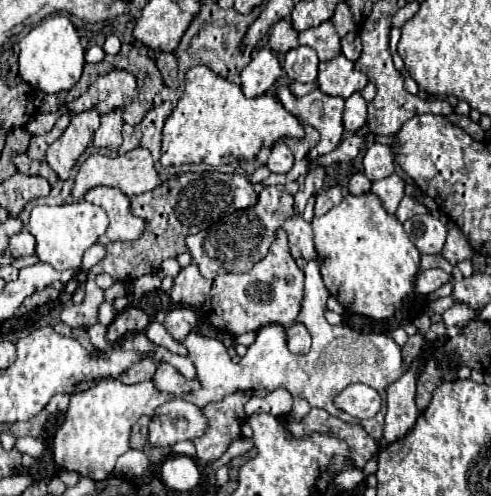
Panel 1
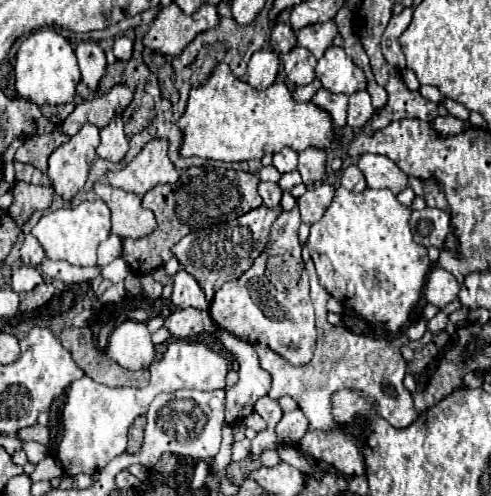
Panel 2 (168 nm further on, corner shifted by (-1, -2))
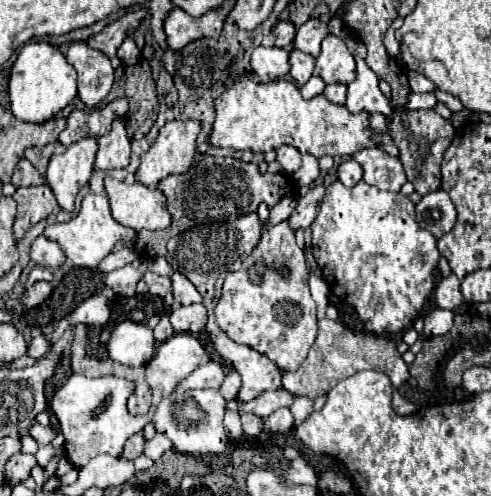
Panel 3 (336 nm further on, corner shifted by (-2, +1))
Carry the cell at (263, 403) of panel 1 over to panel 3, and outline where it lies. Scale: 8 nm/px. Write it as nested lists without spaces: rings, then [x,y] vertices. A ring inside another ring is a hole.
[[[297,397],[291,405],[291,413],[295,417],[295,425],[301,425],[301,421],[305,421],[305,417],[309,417],[313,413],[313,399],[311,397]]]

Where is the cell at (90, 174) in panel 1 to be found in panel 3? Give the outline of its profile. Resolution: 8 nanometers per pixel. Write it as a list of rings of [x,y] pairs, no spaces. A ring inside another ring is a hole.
[[[175,119],[175,121],[167,121],[161,129],[159,129],[159,137],[157,141],[151,145],[151,149],[141,157],[141,165],[137,171],[137,181],[147,185],[147,187],[157,187],[157,183],[169,175],[179,175],[179,173],[187,173],[193,157],[195,157],[195,149],[197,149],[197,135],[201,131],[201,123],[193,121],[193,119]]]

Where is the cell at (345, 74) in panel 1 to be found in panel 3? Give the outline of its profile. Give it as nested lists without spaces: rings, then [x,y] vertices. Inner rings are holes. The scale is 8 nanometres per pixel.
[[[327,35],[321,45],[321,55],[315,61],[313,75],[321,77],[325,83],[349,85],[355,79],[355,59],[341,37]]]

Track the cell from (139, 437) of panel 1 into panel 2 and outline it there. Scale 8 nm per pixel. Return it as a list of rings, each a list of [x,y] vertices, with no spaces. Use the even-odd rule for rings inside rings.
[[[140,416],[130,426],[130,432],[128,432],[128,450],[126,450],[128,454],[136,454],[140,450],[142,434],[144,434],[144,424],[146,424],[146,420],[144,420],[144,416]]]

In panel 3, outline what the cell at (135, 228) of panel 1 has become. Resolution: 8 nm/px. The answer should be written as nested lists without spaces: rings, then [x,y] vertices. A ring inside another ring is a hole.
[[[105,177],[105,191],[109,195],[113,217],[135,229],[167,229],[171,215],[167,211],[165,195],[157,187],[145,187],[137,181],[119,181]]]

